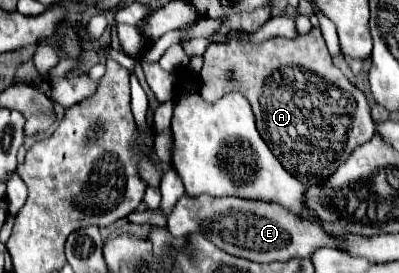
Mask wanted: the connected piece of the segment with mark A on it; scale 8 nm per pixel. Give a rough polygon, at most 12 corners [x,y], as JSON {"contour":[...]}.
{"contour":[[319,26],[210,45],[200,93],[248,99],[304,187],[374,135]]}

